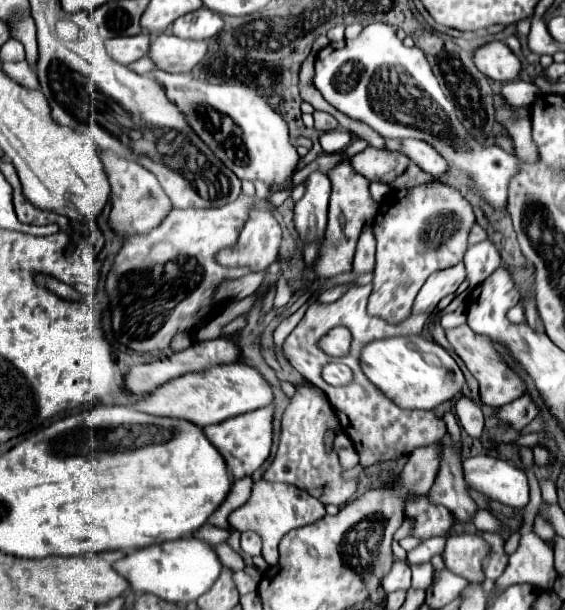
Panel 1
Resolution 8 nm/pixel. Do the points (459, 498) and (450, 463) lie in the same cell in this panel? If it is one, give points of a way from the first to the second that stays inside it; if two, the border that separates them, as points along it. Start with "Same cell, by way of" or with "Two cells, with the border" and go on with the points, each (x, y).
Same cell, by way of (458, 479)

